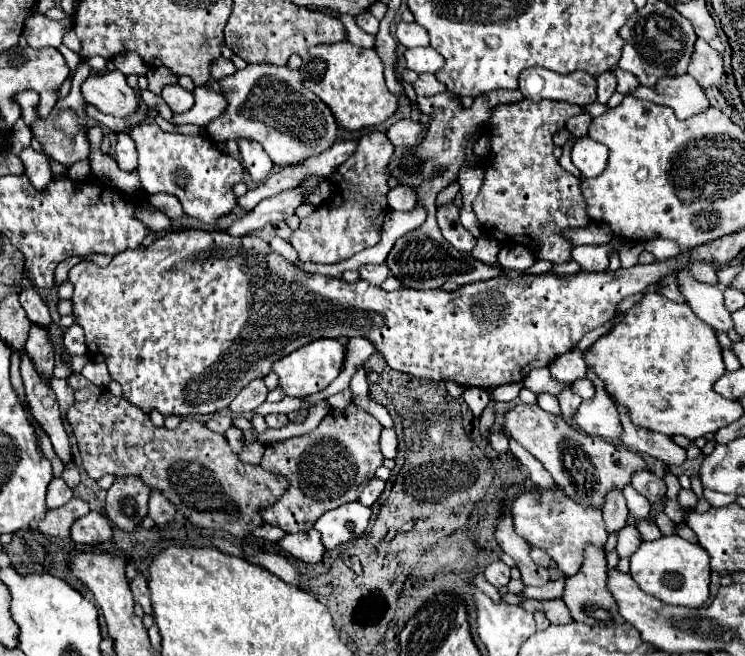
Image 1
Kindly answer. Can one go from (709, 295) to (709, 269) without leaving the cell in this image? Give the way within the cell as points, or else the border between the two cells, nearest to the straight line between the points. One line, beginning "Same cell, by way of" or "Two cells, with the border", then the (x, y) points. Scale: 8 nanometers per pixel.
Two cells, with the border (686, 269), (691, 273), (691, 276), (695, 280), (698, 280), (699, 282), (718, 283)

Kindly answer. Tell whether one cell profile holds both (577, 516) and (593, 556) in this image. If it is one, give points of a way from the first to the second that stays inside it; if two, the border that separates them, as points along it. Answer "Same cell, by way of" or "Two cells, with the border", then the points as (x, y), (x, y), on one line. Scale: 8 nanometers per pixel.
Two cells, with the border (566, 577), (574, 576), (581, 569), (585, 546), (594, 544), (603, 549)

